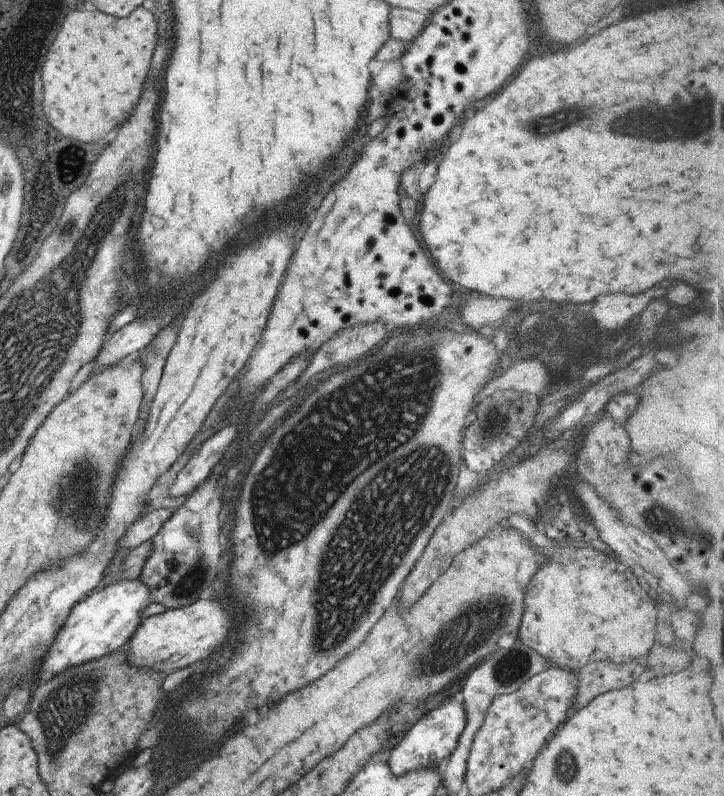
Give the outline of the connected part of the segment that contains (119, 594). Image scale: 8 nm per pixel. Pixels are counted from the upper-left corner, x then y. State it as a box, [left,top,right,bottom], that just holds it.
[37,578,152,679]

